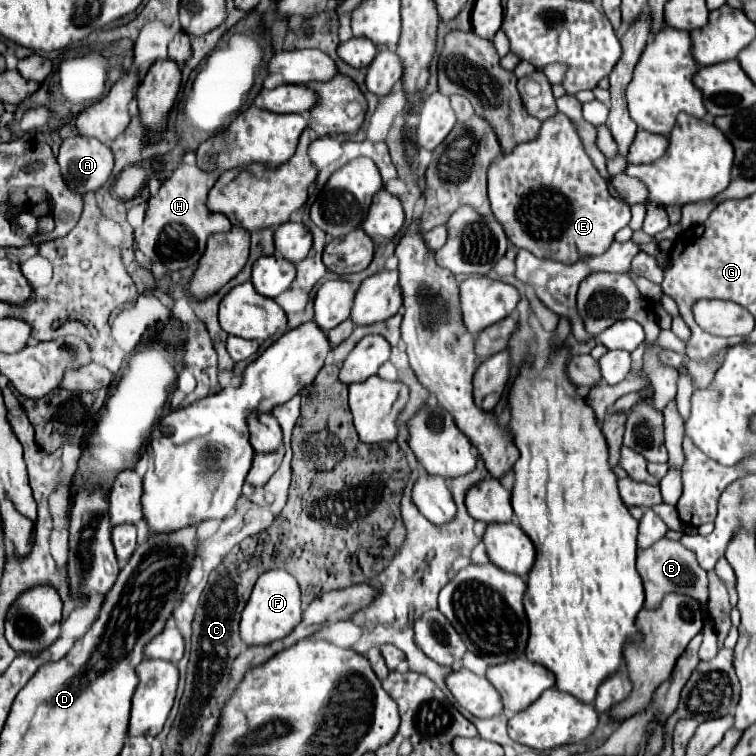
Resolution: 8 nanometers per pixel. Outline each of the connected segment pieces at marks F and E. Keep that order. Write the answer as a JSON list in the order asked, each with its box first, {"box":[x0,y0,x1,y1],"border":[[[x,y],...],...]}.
[{"box":[240,569,302,645],"border":[[[272,569],[260,575],[254,585],[254,591],[242,611],[240,619],[240,639],[248,645],[270,645],[272,641],[284,639],[292,633],[292,629],[300,623],[302,609],[300,609],[300,587],[296,579],[284,569]]]},{"box":[488,113,630,265],"border":[[[562,113],[546,119],[534,141],[526,141],[516,145],[510,153],[498,155],[488,169],[488,197],[496,221],[518,249],[528,249],[538,257],[566,265],[572,265],[582,257],[604,253],[612,245],[614,235],[630,221],[630,207],[608,193],[608,185],[586,155],[574,123]]]}]

